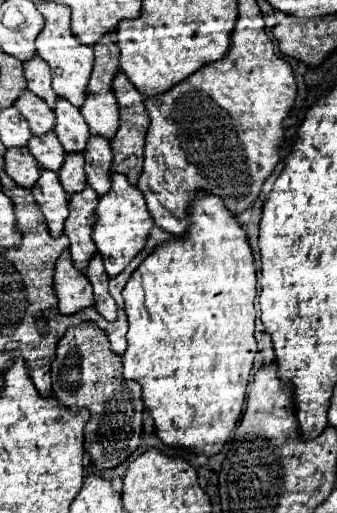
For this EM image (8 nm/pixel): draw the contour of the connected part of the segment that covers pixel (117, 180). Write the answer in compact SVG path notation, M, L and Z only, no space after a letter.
M112 172L110 184L112 184L110 190L106 194L98 196L98 204L94 210L92 238L96 242L98 252L102 254L108 276L116 276L144 248L148 232L154 226L154 220L146 210L146 202L144 202L142 192L136 186L132 186L124 174Z

